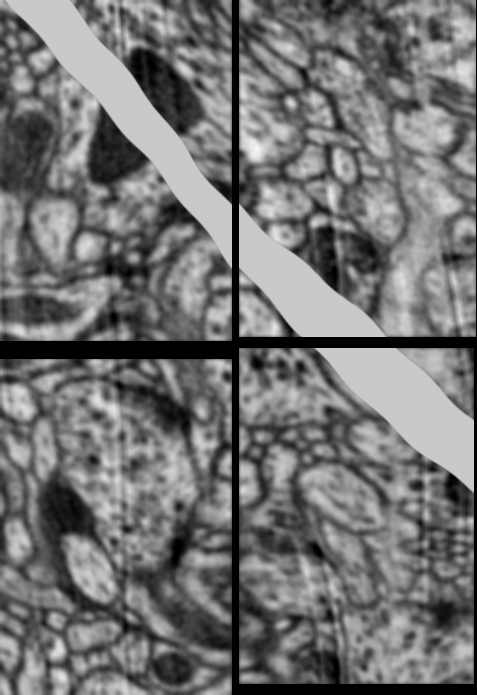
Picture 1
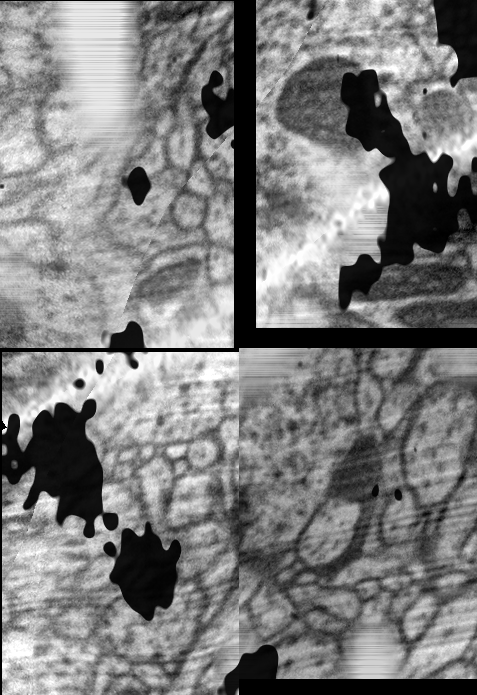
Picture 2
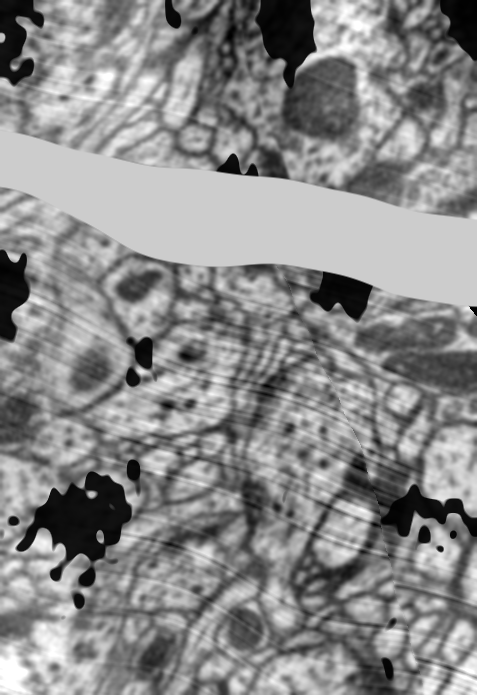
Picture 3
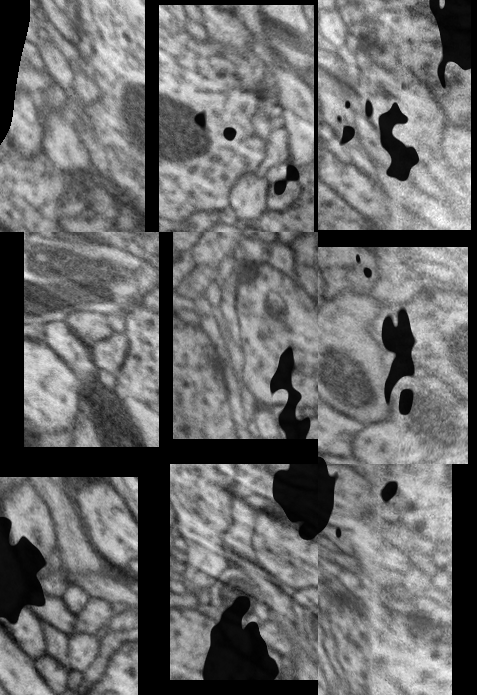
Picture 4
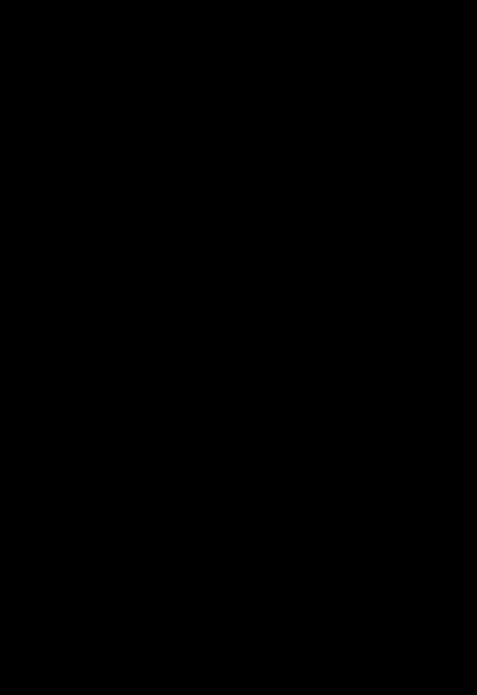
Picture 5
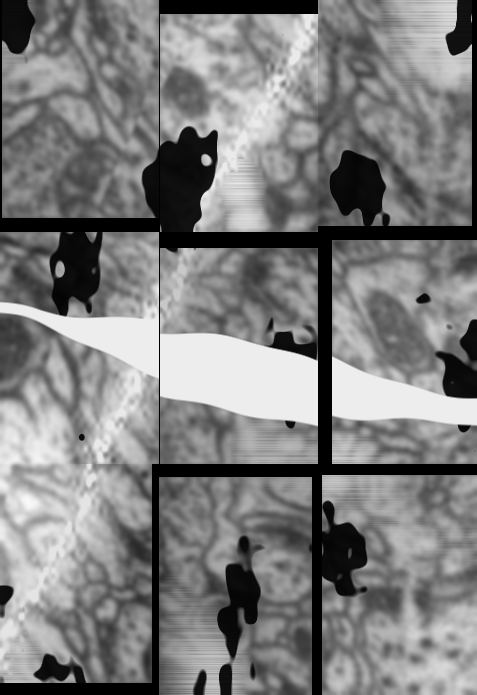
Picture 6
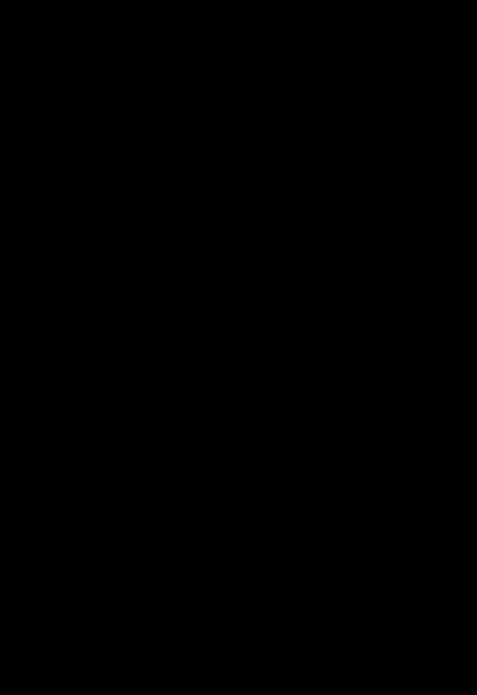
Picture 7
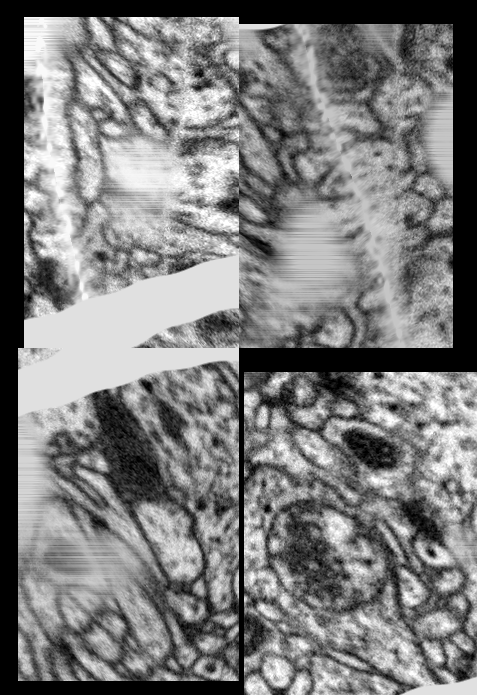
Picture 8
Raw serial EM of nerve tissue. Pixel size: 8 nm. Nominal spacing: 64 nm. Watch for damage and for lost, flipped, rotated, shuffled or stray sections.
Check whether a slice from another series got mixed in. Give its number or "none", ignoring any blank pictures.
none

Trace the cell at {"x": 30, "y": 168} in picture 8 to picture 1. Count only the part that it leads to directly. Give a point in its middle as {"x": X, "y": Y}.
{"x": 286, "y": 203}

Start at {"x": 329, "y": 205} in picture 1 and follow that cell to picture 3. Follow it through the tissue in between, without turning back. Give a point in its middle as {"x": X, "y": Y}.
{"x": 193, "y": 140}

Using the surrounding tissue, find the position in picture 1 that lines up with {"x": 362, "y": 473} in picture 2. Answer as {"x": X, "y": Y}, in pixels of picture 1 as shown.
{"x": 52, "y": 504}

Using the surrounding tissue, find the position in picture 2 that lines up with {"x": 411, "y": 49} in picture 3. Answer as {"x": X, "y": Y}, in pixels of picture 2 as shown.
{"x": 429, "y": 58}

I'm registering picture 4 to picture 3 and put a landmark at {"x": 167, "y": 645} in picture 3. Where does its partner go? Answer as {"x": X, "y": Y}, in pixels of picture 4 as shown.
{"x": 312, "y": 623}

